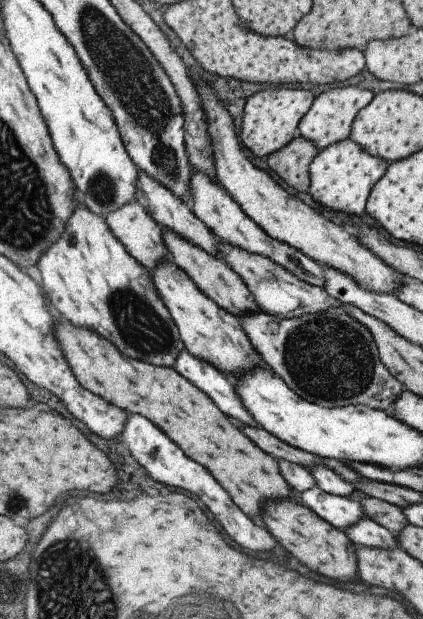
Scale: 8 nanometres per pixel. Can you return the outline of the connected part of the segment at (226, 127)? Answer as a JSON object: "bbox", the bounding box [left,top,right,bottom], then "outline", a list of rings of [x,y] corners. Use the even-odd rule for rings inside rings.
{"bbox":[193,81,403,295],"outline":[[[202,81],[193,82],[196,91],[199,91],[208,124],[207,132],[214,156],[214,178],[239,205],[239,208],[242,208],[242,211],[272,239],[299,250],[323,267],[342,272],[345,276],[352,278],[354,284],[358,284],[363,290],[393,295],[400,288],[403,276],[388,267],[383,260],[368,251],[368,248],[363,247],[356,239],[355,232],[350,232],[347,228],[337,226],[323,218],[313,208],[283,190],[268,173],[255,168],[239,148],[230,114],[217,100],[210,87]]]}

